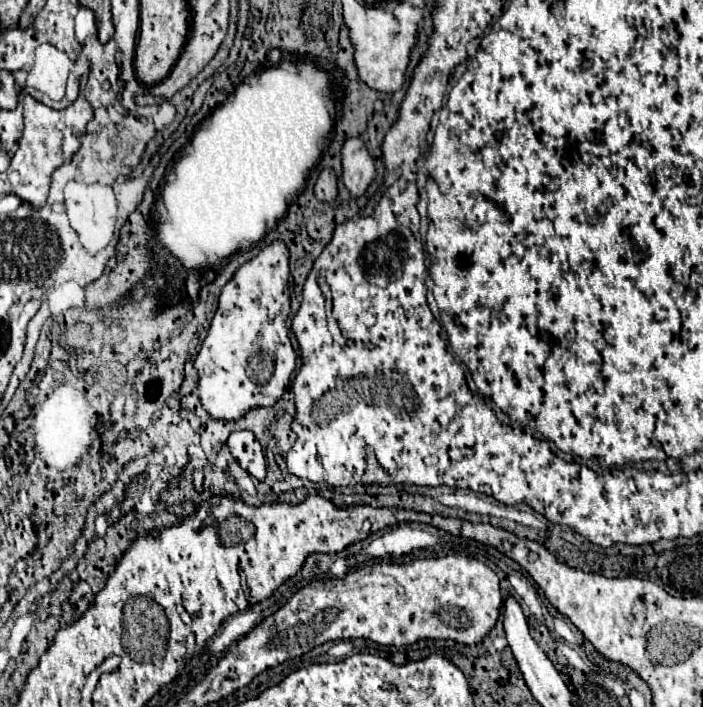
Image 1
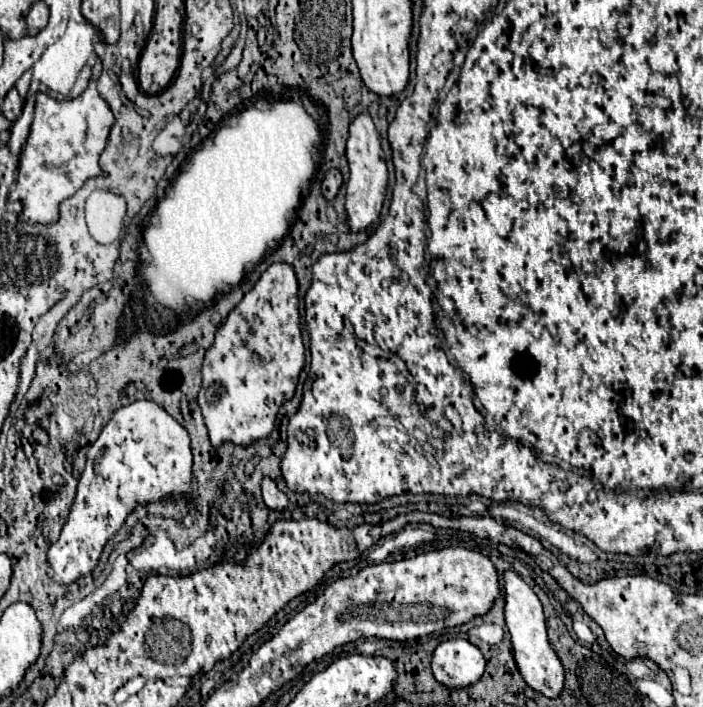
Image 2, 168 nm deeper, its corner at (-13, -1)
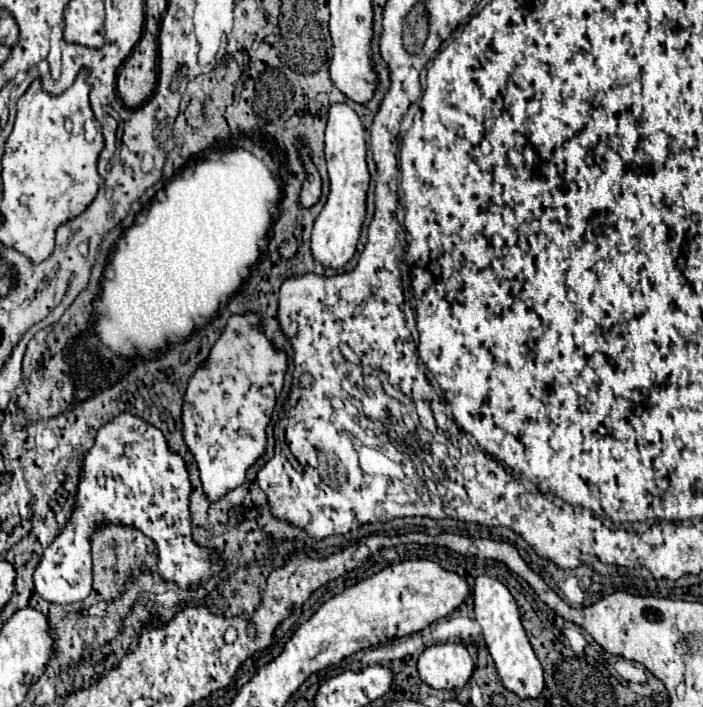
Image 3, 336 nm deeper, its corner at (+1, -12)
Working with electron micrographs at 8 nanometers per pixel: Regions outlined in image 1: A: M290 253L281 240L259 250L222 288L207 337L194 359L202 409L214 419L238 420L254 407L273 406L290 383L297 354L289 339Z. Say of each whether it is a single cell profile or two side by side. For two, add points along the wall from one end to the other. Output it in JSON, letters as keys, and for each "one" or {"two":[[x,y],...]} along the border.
{"A":"one"}

